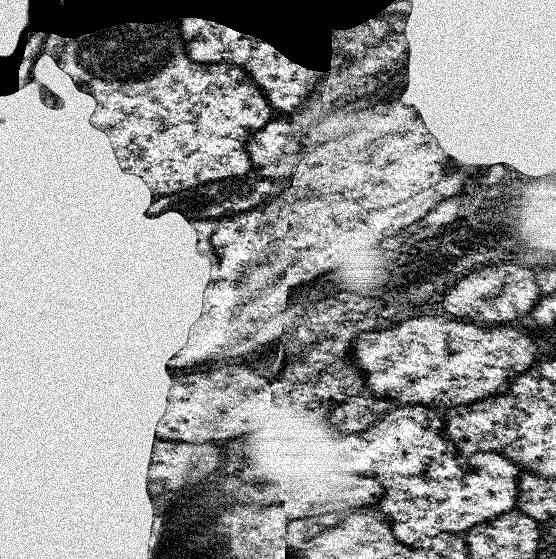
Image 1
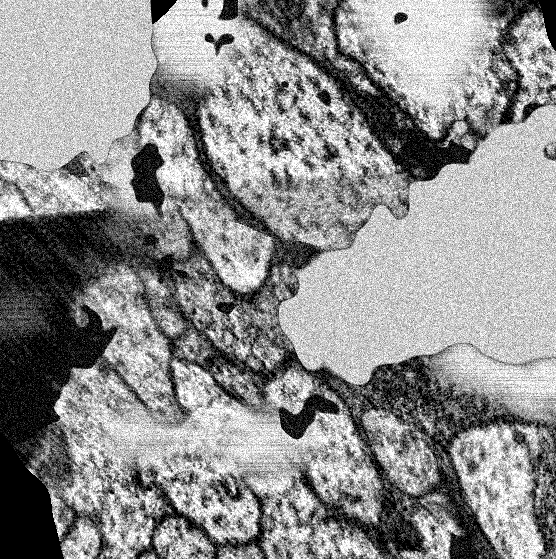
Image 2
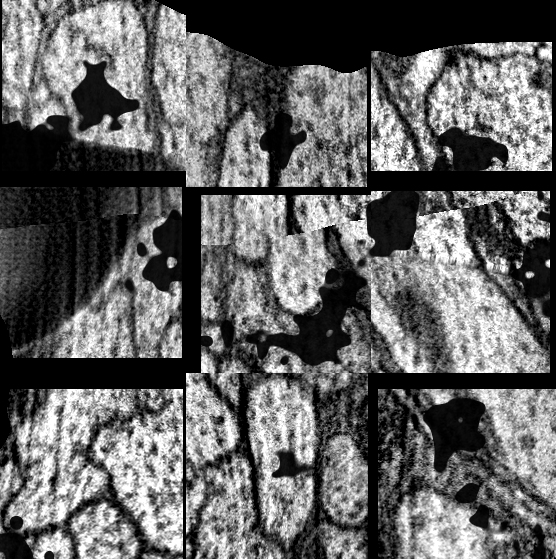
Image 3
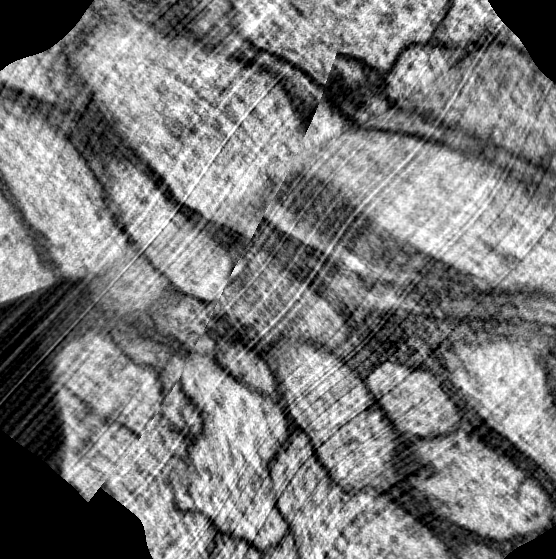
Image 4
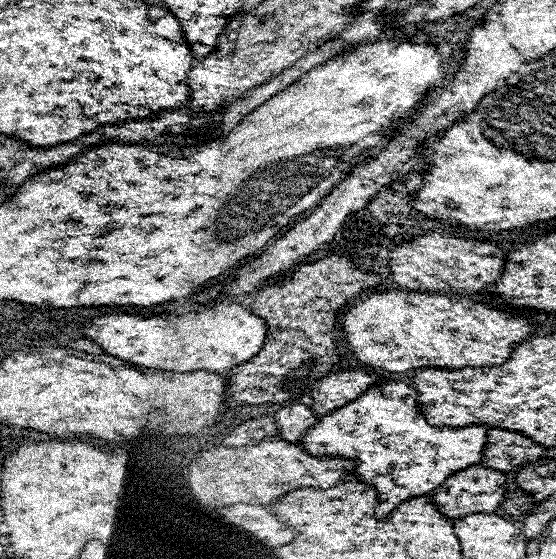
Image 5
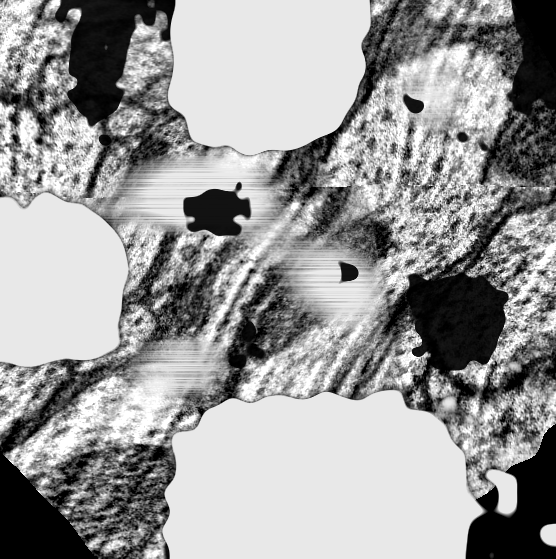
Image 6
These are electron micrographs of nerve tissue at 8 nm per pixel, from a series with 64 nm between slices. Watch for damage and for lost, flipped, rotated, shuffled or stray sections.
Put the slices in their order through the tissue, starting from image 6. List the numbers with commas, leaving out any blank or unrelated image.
6, 5, 4, 3, 2, 1

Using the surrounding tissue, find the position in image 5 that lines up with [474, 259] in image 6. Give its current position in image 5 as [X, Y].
[102, 129]

